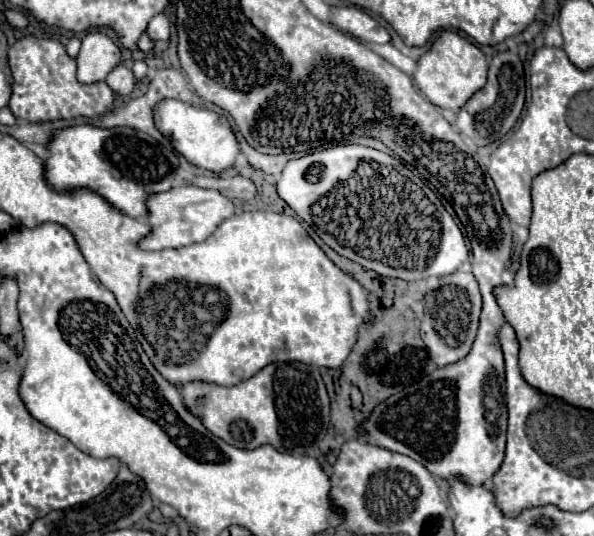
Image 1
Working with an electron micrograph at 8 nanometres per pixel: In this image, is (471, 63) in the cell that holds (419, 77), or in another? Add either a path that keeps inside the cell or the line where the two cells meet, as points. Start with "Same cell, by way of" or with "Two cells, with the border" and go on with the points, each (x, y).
Same cell, by way of (435, 58)

